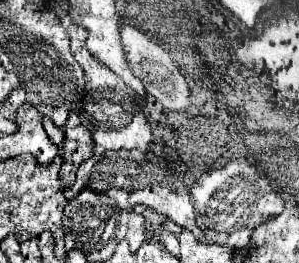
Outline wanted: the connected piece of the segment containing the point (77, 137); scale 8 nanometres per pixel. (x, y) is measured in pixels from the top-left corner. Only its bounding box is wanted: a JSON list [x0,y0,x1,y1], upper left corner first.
[63,115,93,187]

